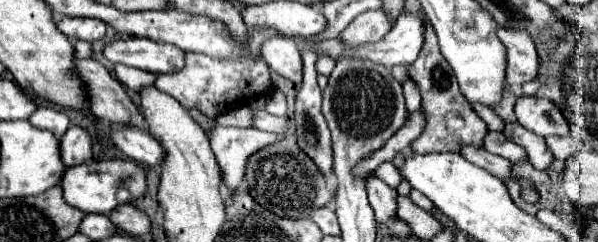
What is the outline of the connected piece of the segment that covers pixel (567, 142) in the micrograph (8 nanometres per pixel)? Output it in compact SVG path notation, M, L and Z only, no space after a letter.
M547 137L545 143L547 143L547 147L555 159L565 161L567 157L571 157L577 151L577 143L571 137L563 137L563 139L561 137Z

